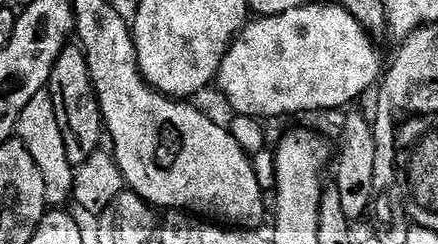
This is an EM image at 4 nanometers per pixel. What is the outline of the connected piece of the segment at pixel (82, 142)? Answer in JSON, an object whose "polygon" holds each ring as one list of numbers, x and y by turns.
{"polygon":[[67,44,59,59,55,59,47,91,55,103,55,115,59,119,59,131,63,131,63,147,67,147,67,159,74,167,79,166,102,148,101,137,103,141,99,99,89,74,85,50,80,44]]}

